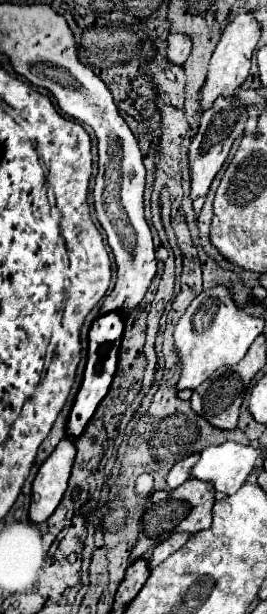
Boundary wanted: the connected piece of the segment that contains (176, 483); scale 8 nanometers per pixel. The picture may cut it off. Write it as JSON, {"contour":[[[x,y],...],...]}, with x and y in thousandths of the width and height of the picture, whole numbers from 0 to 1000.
{"contour":[[[742,738],[704,741],[704,744],[689,744],[682,751],[652,754],[652,761],[637,764],[637,770],[622,774],[622,790],[629,790],[629,796],[659,796],[659,793],[674,793],[674,790],[712,777],[712,764],[727,761],[734,748],[742,748]]]}

